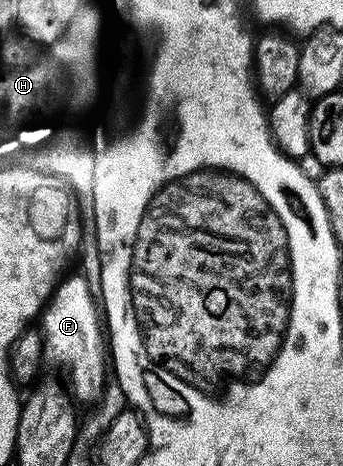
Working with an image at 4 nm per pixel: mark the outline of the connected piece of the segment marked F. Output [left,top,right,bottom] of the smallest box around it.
[40,273,108,404]

